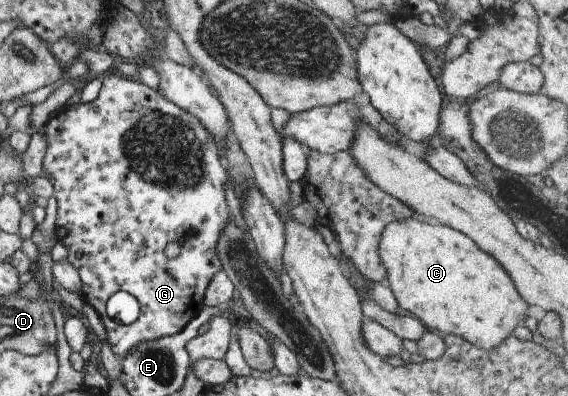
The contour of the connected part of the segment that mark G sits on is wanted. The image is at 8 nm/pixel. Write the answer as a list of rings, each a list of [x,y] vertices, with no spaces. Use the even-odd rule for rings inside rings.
[[[117,73],[104,76],[99,92],[92,101],[86,103],[78,101],[54,111],[39,133],[46,138],[46,150],[44,150],[42,158],[41,171],[54,181],[52,186],[53,196],[56,199],[55,238],[66,249],[68,264],[78,272],[81,280],[81,304],[88,304],[102,321],[104,332],[106,332],[106,342],[110,345],[110,350],[114,356],[121,360],[132,348],[142,342],[180,332],[203,309],[202,299],[208,282],[218,270],[222,269],[220,259],[216,254],[216,244],[222,228],[226,226],[226,222],[230,219],[230,214],[223,192],[224,183],[226,183],[226,171],[212,136],[200,126],[194,116],[190,116],[189,112],[184,112],[172,102],[167,101],[158,94],[157,90],[149,88],[148,84],[144,85],[136,79],[130,80],[130,78],[125,78],[124,75],[119,76]],[[190,230],[194,231],[195,234],[190,236],[188,234]],[[179,238],[184,241],[180,244],[178,255],[175,258],[168,259],[164,255],[166,244],[179,241]],[[118,291],[127,292],[130,296],[134,296],[139,304],[138,318],[127,325],[110,320],[105,312],[106,301]]]

